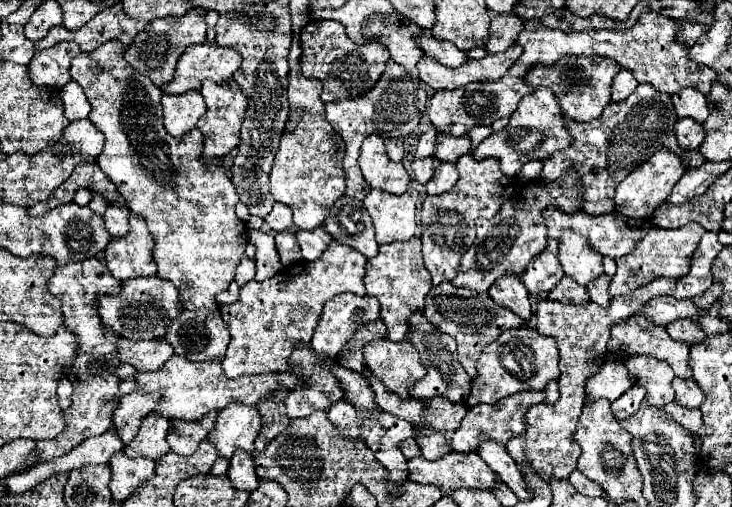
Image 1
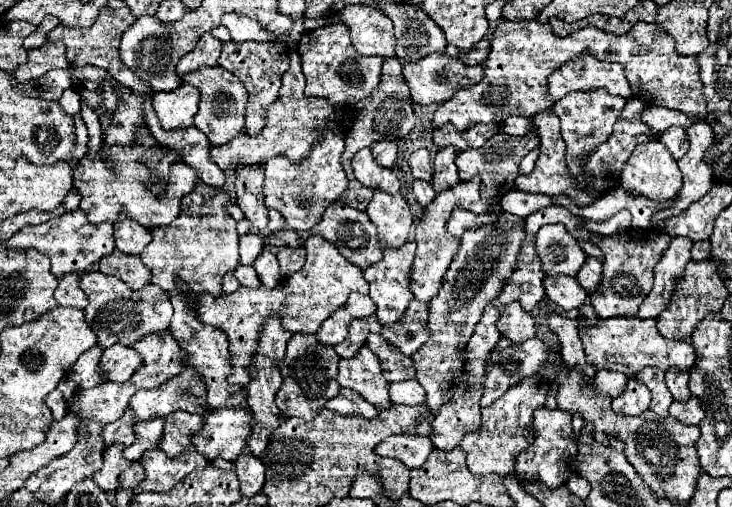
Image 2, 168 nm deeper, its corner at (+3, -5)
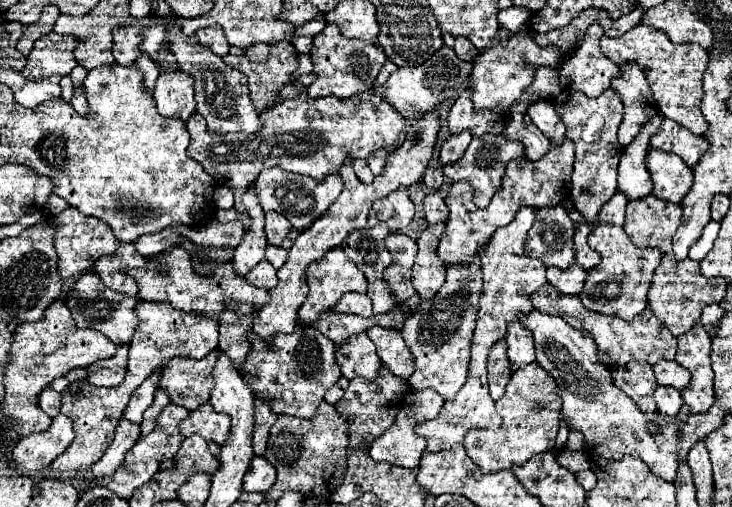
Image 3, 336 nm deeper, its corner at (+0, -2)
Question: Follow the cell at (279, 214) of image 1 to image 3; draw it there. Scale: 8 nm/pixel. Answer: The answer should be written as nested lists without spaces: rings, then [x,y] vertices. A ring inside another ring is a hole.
[[[275,211],[265,213],[265,235],[271,245],[281,245],[285,235],[289,233],[289,229],[291,229],[291,223],[287,221],[287,217],[283,217]]]

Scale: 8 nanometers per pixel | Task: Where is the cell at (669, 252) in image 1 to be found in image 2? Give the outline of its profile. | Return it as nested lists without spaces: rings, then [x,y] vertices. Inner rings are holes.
[[[628,230],[618,236],[604,236],[594,244],[604,254],[604,270],[600,292],[590,296],[590,304],[596,308],[600,318],[614,318],[614,316],[634,316],[638,306],[642,304],[644,296],[650,292],[654,280],[654,266],[662,258],[664,250],[670,246],[670,236],[666,232],[650,230]]]

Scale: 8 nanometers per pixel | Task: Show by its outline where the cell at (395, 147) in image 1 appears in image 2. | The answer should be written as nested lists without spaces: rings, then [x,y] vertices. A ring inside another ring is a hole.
[[[382,140],[382,142],[376,142],[372,146],[372,152],[374,152],[374,158],[376,158],[376,162],[380,166],[392,168],[394,166],[394,160],[396,160],[396,154],[398,154],[398,146],[396,146],[396,142]]]

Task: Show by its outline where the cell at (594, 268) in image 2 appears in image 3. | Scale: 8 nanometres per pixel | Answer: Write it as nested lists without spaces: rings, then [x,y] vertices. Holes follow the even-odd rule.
[[[575,223],[575,237],[573,237],[573,247],[575,247],[575,261],[583,269],[591,269],[601,261],[601,255],[593,251],[587,243],[587,235],[593,231],[591,223]]]

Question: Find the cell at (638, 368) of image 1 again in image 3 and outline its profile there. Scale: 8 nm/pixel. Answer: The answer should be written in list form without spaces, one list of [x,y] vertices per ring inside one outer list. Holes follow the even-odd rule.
[[[657,387],[655,389],[655,403],[657,403],[657,409],[661,411],[661,413],[665,413],[665,415],[671,415],[671,417],[675,417],[677,415],[677,411],[681,409],[681,405],[683,405],[683,397],[681,397],[681,393],[677,391],[677,389],[671,389],[671,387]]]

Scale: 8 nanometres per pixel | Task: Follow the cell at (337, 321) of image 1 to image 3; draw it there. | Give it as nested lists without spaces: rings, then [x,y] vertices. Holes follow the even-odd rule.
[[[347,293],[339,299],[339,303],[335,305],[335,311],[339,313],[355,313],[361,317],[371,317],[371,299],[363,293]]]

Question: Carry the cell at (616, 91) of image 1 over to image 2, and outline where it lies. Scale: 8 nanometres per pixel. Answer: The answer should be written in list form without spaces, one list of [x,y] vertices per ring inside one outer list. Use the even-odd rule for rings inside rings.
[[[600,88],[600,90],[590,90],[590,92],[570,92],[568,96],[564,96],[552,106],[552,112],[558,114],[562,122],[562,138],[566,142],[568,170],[572,170],[572,176],[580,184],[584,184],[584,178],[582,178],[582,168],[578,160],[582,160],[586,154],[592,154],[608,138],[624,104],[626,104],[624,98],[612,96],[604,88]]]

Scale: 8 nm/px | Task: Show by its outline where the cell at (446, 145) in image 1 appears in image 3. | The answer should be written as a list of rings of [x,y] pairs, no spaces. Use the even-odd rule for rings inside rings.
[[[471,89],[461,91],[461,95],[457,97],[455,105],[451,107],[449,119],[449,133],[461,133],[461,131],[471,131],[471,135],[481,137],[485,133],[501,133],[505,127],[503,117],[483,109],[483,111],[475,111],[473,103],[471,103]]]

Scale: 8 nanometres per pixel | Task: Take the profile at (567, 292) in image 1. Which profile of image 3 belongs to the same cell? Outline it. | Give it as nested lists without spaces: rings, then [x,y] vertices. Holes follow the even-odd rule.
[[[573,263],[567,269],[547,267],[547,281],[565,295],[579,295],[585,281],[585,269],[579,267],[579,263]]]

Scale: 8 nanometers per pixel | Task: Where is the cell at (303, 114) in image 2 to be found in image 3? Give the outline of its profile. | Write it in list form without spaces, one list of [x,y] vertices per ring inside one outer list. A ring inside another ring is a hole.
[[[369,91],[347,99],[311,99],[301,93],[295,99],[283,99],[275,107],[261,111],[261,121],[263,129],[253,135],[215,135],[207,131],[205,119],[195,113],[187,119],[187,129],[191,133],[187,155],[195,159],[217,185],[227,185],[231,189],[247,189],[263,169],[275,165],[285,171],[307,175],[315,181],[323,181],[327,175],[337,173],[347,157],[367,159],[377,149],[395,145],[405,127],[405,119],[395,111],[395,107]],[[323,103],[327,103],[327,107]]]

